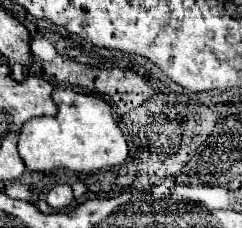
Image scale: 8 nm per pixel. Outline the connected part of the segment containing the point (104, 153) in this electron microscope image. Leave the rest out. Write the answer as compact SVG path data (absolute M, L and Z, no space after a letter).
M55 88L51 96L57 104L57 114L25 122L19 134L19 156L27 170L47 172L51 168L67 168L71 172L97 172L123 164L129 148L113 118L111 106L103 98L79 94L69 88Z

